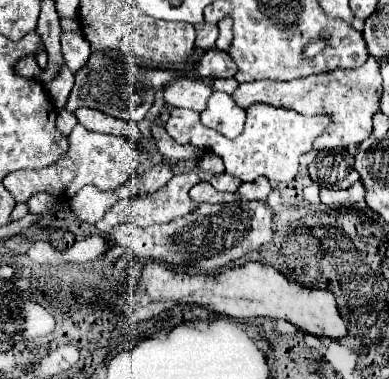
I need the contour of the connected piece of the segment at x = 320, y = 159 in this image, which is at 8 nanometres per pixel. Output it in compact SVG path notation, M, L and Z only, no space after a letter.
M320 151L308 165L308 175L314 183L326 189L348 189L360 177L354 171L354 153L342 151Z

